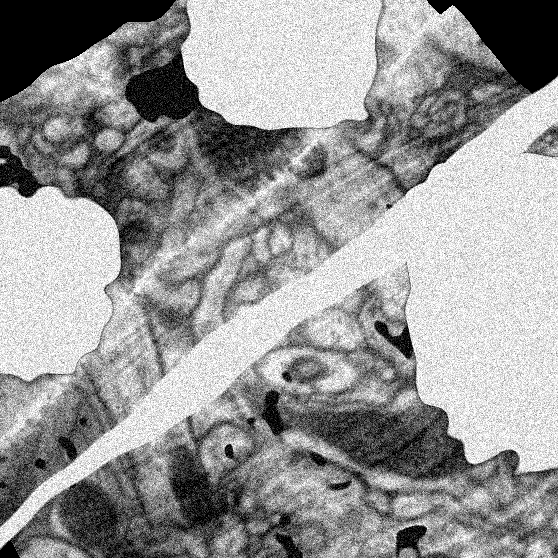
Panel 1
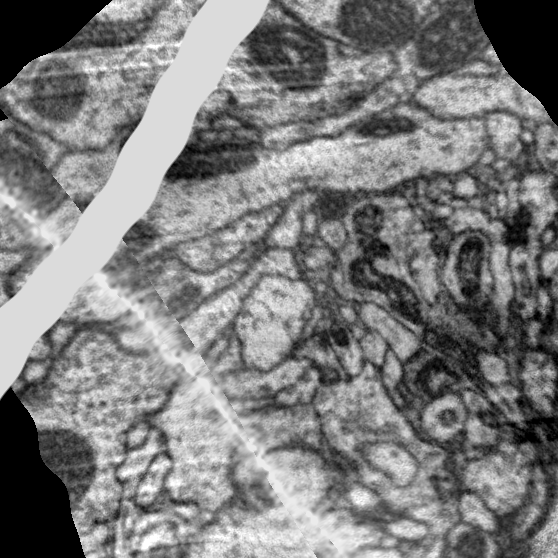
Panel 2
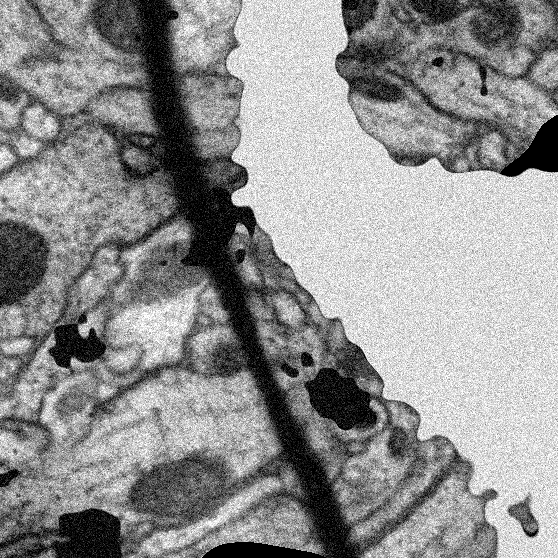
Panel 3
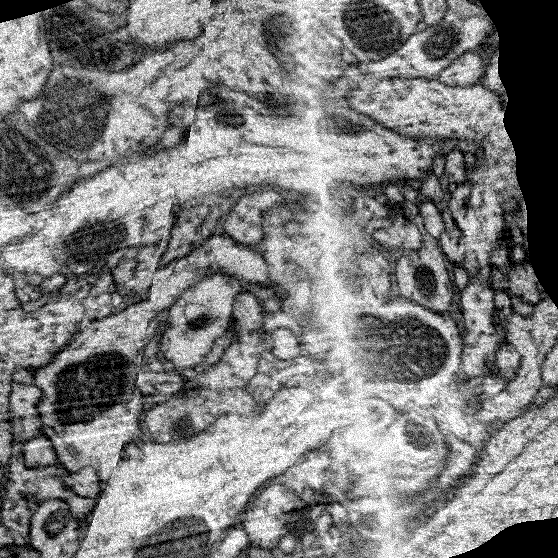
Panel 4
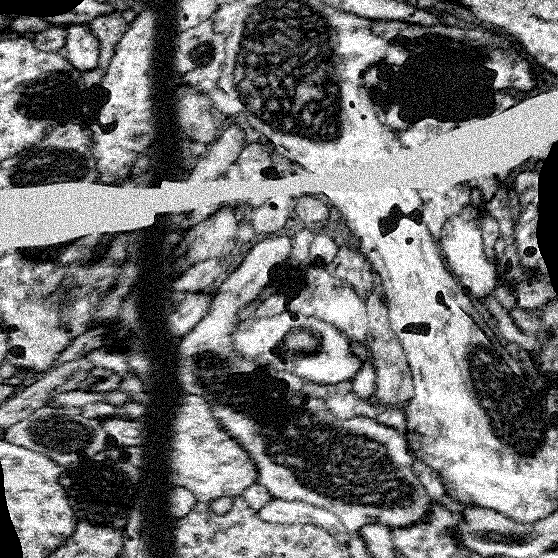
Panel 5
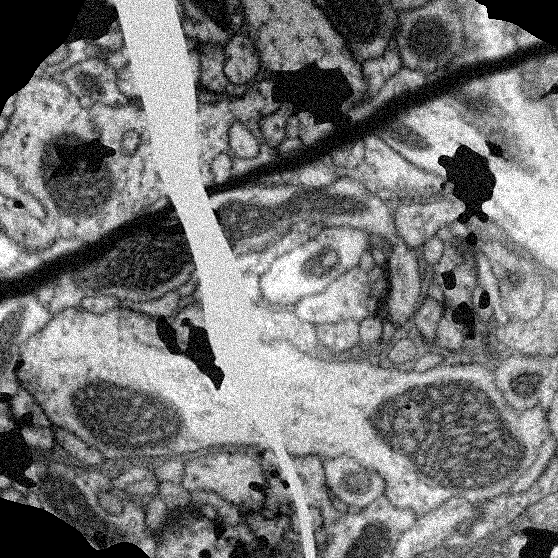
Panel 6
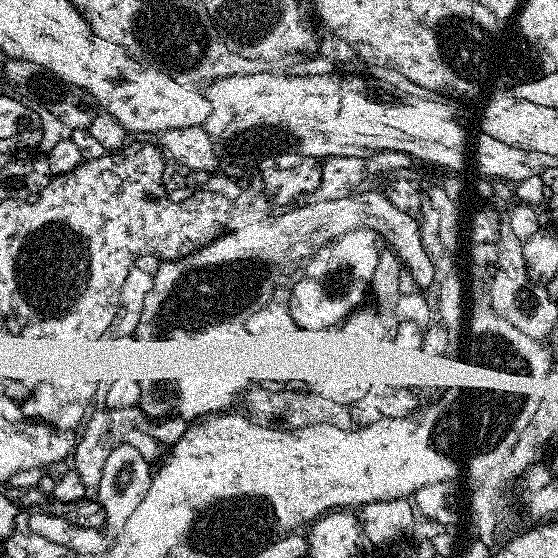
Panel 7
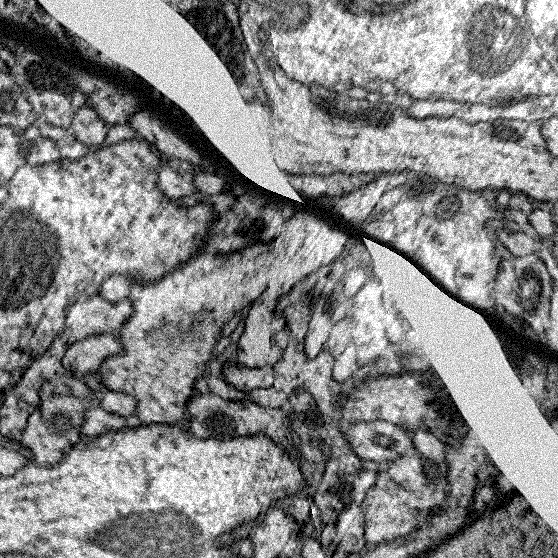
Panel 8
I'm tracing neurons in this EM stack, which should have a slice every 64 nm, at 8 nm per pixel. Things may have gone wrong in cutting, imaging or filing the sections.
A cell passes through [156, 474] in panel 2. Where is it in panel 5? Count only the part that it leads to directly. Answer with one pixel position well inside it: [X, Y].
[382, 547]

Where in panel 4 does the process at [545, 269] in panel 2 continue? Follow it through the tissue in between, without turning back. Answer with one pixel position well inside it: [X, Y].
[503, 301]

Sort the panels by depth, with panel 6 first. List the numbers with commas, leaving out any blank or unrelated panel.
6, 5, 1, 7, 4, 3, 8, 2

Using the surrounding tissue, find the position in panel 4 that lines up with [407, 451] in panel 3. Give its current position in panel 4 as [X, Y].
[429, 439]

